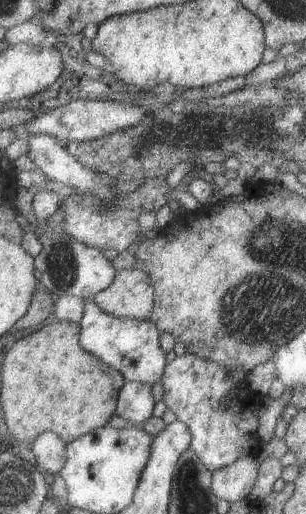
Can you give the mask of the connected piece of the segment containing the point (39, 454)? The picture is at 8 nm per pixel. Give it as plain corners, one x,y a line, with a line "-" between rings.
45,431
31,448
37,465
49,477
59,475
68,463
68,443
56,432

